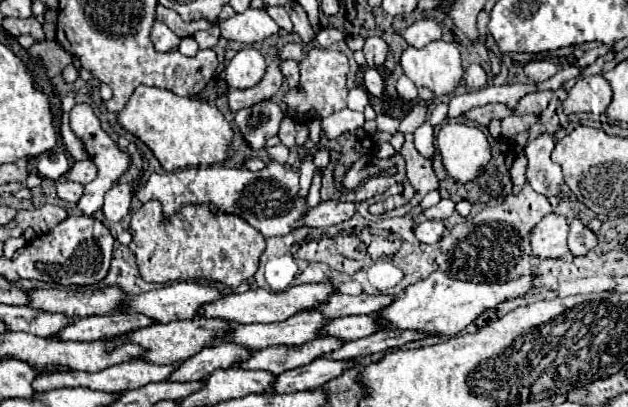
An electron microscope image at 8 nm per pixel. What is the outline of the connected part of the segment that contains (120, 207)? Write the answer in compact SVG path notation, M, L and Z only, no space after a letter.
M114 184L106 196L104 196L104 206L102 212L108 220L118 222L130 212L130 202L132 202L132 186L130 184Z

